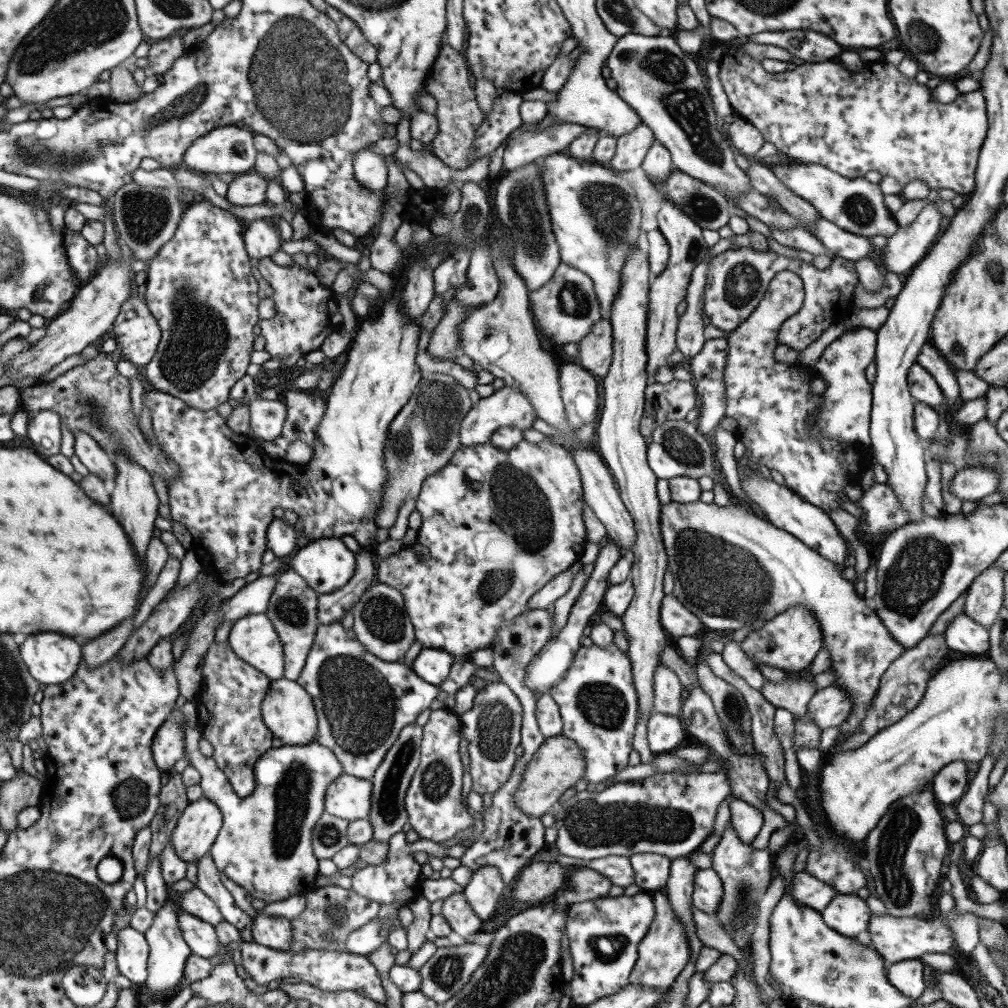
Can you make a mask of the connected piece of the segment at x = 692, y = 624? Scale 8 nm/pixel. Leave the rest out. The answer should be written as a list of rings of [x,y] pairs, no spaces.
[[[667,594],[661,600],[659,621],[670,641],[681,636],[700,636],[705,628],[691,611],[684,608],[672,594]]]

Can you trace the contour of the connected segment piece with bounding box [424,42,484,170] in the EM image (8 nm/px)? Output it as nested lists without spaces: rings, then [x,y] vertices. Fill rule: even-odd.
[[[443,42],[439,47],[439,53],[435,62],[431,65],[430,72],[435,76],[440,75],[439,84],[433,84],[431,78],[424,80],[424,90],[436,101],[434,116],[438,123],[437,133],[430,143],[428,150],[437,156],[445,165],[455,170],[465,168],[472,160],[468,156],[471,149],[475,131],[481,125],[484,115],[478,108],[474,91],[472,90],[472,79],[464,55],[453,50],[451,46]]]

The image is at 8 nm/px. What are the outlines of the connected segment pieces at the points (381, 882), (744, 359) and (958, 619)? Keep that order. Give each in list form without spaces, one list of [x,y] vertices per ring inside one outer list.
[[[400,831],[391,836],[388,841],[388,851],[385,861],[377,865],[366,865],[362,869],[357,869],[351,875],[351,890],[355,894],[363,896],[379,904],[389,904],[390,902],[401,902],[406,905],[411,898],[421,894],[421,884],[417,883],[421,874],[421,865],[414,859],[415,852],[425,852],[435,856],[435,858],[445,858],[447,847],[440,846],[435,842],[418,839],[415,842],[407,842],[405,834]]]
[[[789,270],[779,271],[769,281],[766,293],[751,314],[725,335],[724,413],[737,422],[733,433],[749,452],[746,457],[749,465],[756,469],[756,464],[761,464],[769,470],[777,470],[785,487],[828,515],[839,508],[837,500],[845,498],[842,488],[859,483],[862,474],[872,468],[872,462],[865,458],[864,446],[857,441],[815,439],[807,433],[805,424],[815,420],[817,406],[821,404],[821,397],[813,395],[809,389],[818,372],[813,367],[776,362],[773,358],[773,350],[779,344],[775,337],[777,330],[781,322],[799,310],[803,296],[800,276]]]
[[[963,611],[946,625],[942,636],[947,648],[961,652],[965,656],[988,654],[987,629],[968,618]]]

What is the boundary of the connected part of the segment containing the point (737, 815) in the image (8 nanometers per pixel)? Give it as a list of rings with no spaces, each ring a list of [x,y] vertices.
[[[740,799],[729,802],[731,829],[735,830],[740,842],[750,844],[761,830],[763,814],[757,808]]]

